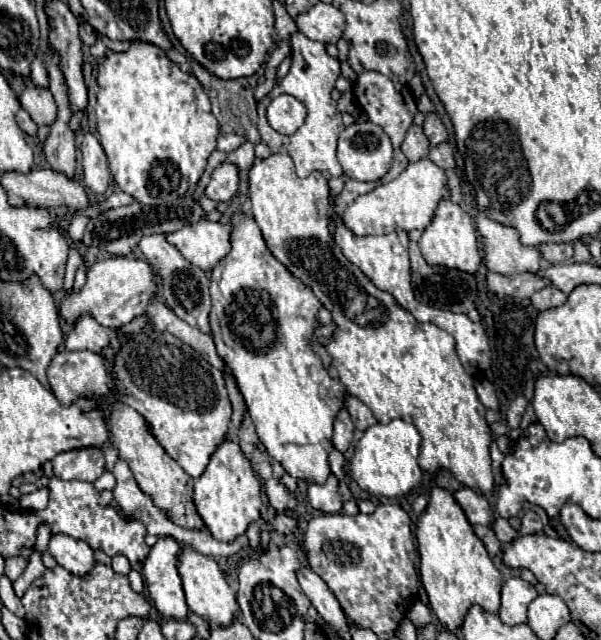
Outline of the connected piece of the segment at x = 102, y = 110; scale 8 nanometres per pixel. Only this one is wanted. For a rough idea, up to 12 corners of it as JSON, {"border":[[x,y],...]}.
{"border":[[133,40],[97,72],[115,184],[167,204],[219,122],[195,76]]}

